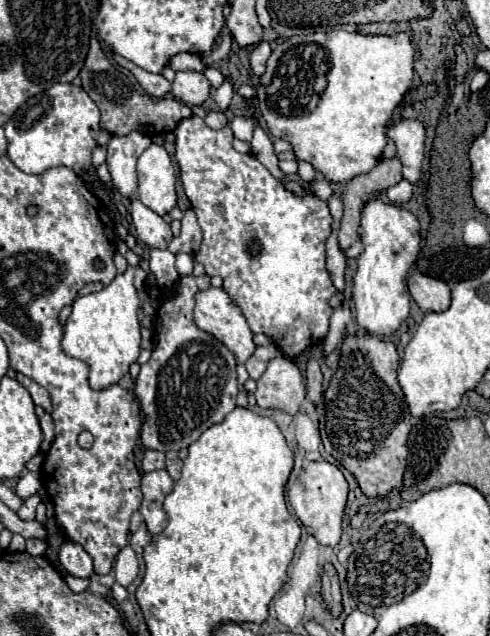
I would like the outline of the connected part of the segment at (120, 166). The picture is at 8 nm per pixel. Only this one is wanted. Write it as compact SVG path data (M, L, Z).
M140 132L128 136L114 136L108 144L106 166L112 176L112 184L124 198L132 198L138 190L136 158L152 144L152 140Z

